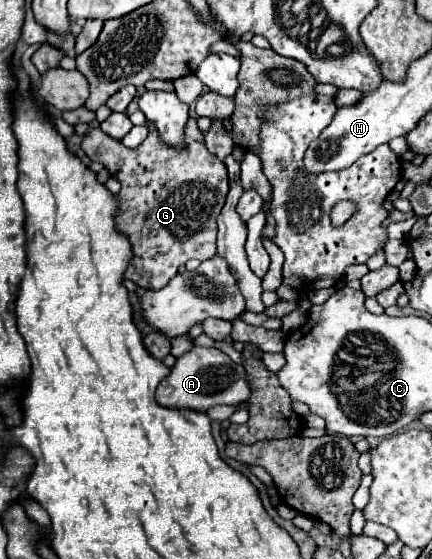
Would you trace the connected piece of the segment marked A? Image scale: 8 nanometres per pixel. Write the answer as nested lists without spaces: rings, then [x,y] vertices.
[[[194,346],[190,352],[180,356],[170,370],[168,378],[156,390],[156,402],[160,406],[178,408],[178,410],[196,410],[206,412],[210,406],[228,404],[238,406],[250,396],[250,388],[244,376],[244,368],[232,362],[224,352],[216,348]]]

